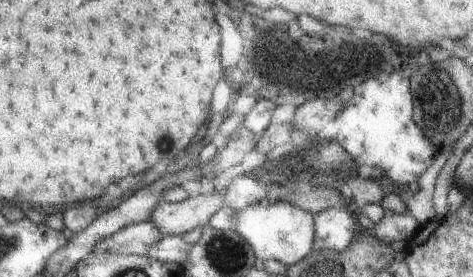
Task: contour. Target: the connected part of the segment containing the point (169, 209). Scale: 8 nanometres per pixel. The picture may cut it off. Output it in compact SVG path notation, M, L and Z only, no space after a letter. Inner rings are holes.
M206 188L202 194L192 198L186 198L180 202L158 202L148 222L158 228L158 232L166 235L181 236L184 232L196 227L205 227L206 222L222 207L222 192L214 192L212 188Z

